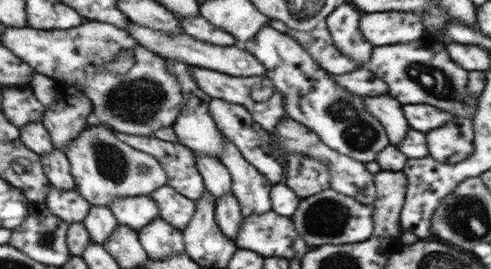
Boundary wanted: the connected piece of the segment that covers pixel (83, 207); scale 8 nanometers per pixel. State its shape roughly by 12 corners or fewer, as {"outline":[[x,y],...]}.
{"outline":[[49,188],[45,203],[68,224],[84,222],[91,204],[75,188]]}

